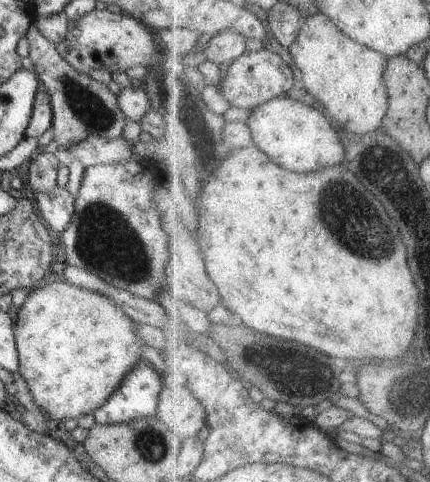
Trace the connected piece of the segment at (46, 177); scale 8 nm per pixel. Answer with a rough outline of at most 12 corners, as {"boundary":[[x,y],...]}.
{"boundary":[[38,152],[29,163],[34,192],[57,186],[58,159]]}

